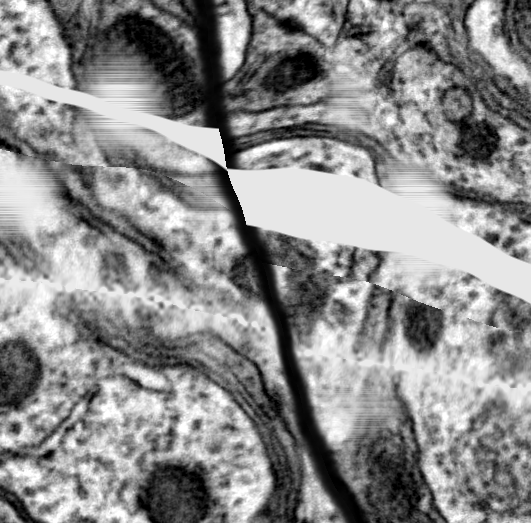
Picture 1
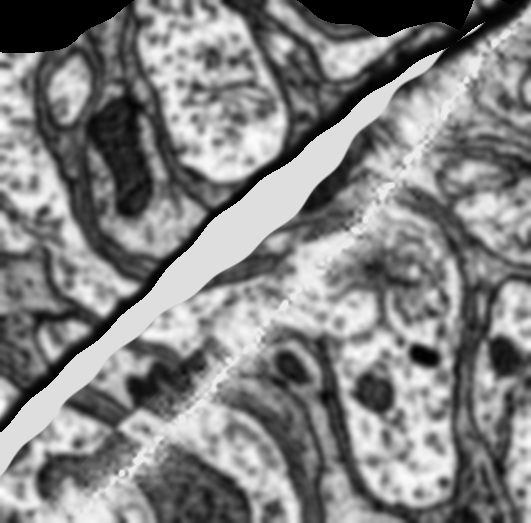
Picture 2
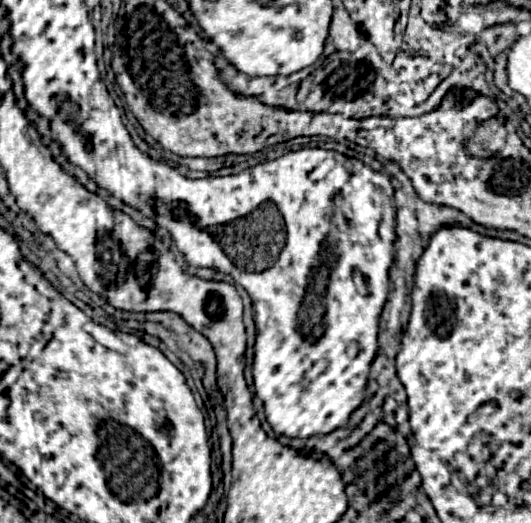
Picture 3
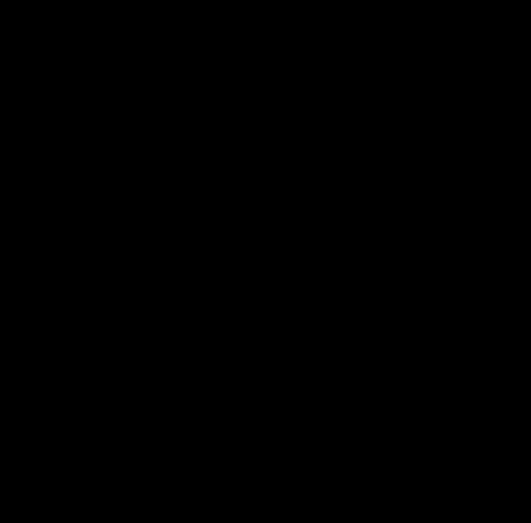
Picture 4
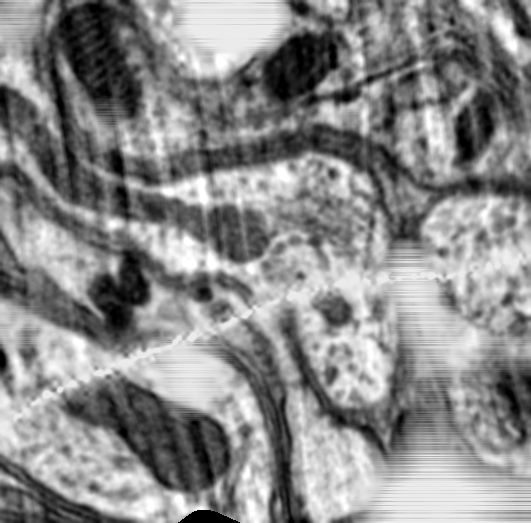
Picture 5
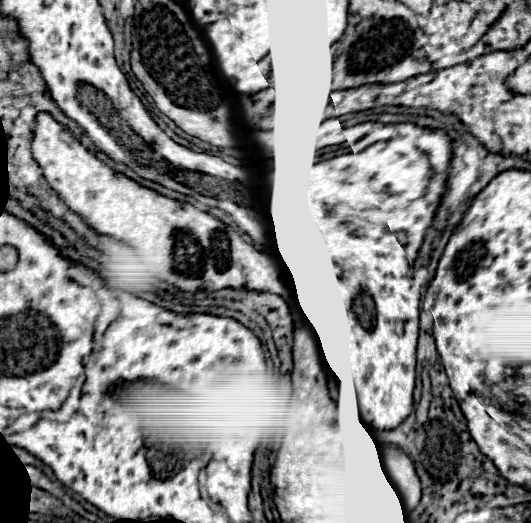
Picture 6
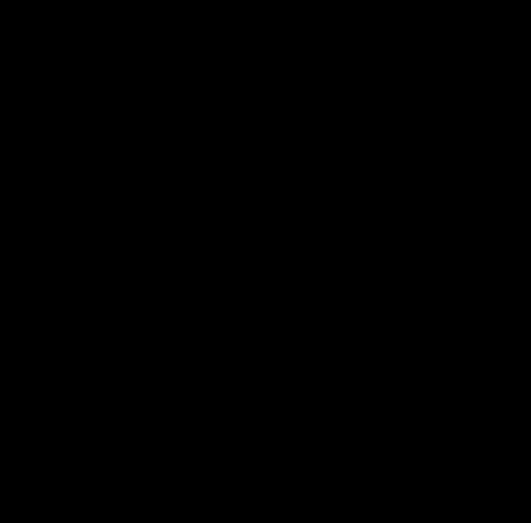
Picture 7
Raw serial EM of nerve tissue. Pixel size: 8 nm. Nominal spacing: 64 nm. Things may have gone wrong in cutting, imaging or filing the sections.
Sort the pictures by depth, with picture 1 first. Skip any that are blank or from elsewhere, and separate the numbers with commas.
1, 3, 6, 5, 2

